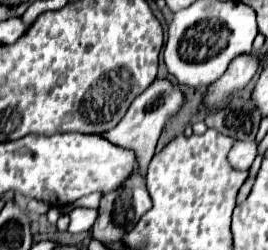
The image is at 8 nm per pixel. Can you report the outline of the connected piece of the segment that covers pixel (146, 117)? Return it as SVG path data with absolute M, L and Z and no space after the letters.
M157 79L157 81L153 81L149 85L149 89L145 89L133 101L133 105L129 107L125 117L119 121L119 125L115 125L113 129L109 129L105 133L99 133L99 135L109 139L109 141L113 141L113 145L121 145L123 149L133 149L137 153L141 173L145 175L147 173L147 165L149 165L151 157L155 155L155 145L157 145L157 139L159 139L167 119L173 117L181 109L183 101L185 101L185 97L183 97L183 93L179 91L177 85L171 85L167 79Z

